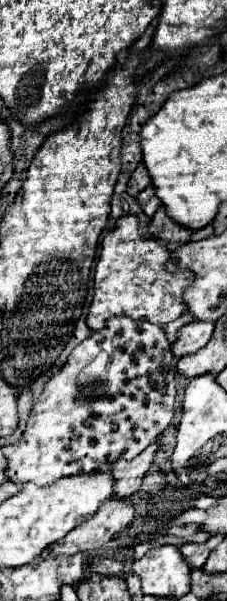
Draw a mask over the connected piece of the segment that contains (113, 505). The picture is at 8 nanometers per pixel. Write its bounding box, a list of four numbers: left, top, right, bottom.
[52,500,134,554]

